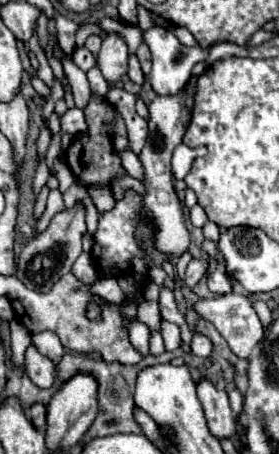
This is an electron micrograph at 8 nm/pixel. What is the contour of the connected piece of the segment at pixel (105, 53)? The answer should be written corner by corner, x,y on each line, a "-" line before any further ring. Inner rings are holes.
107,35
97,53
97,67
109,85
115,85
127,73
127,45
119,35

